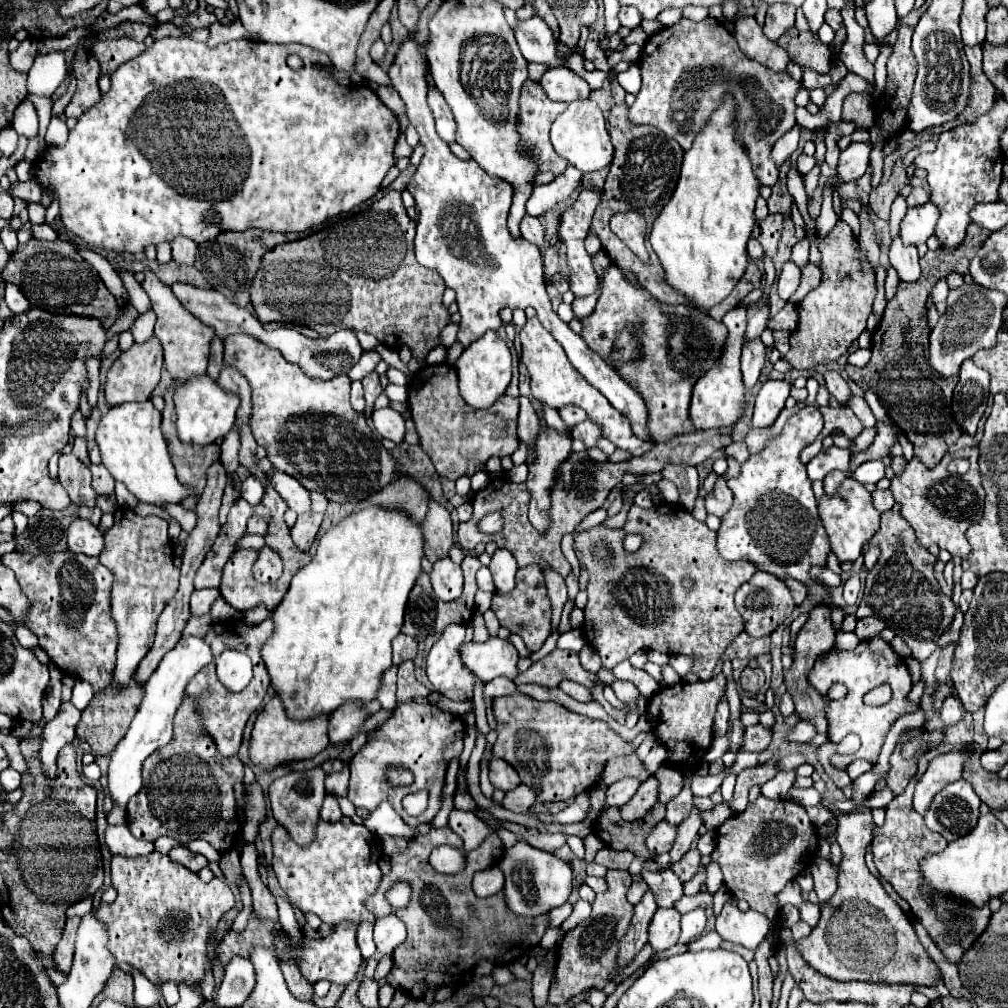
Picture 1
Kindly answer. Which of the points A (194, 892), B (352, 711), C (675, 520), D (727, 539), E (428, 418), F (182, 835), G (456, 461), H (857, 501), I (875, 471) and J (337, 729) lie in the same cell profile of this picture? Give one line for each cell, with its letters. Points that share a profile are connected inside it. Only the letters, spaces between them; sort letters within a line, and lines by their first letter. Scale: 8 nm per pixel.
A
B J
C
D
E G
F
H
I

